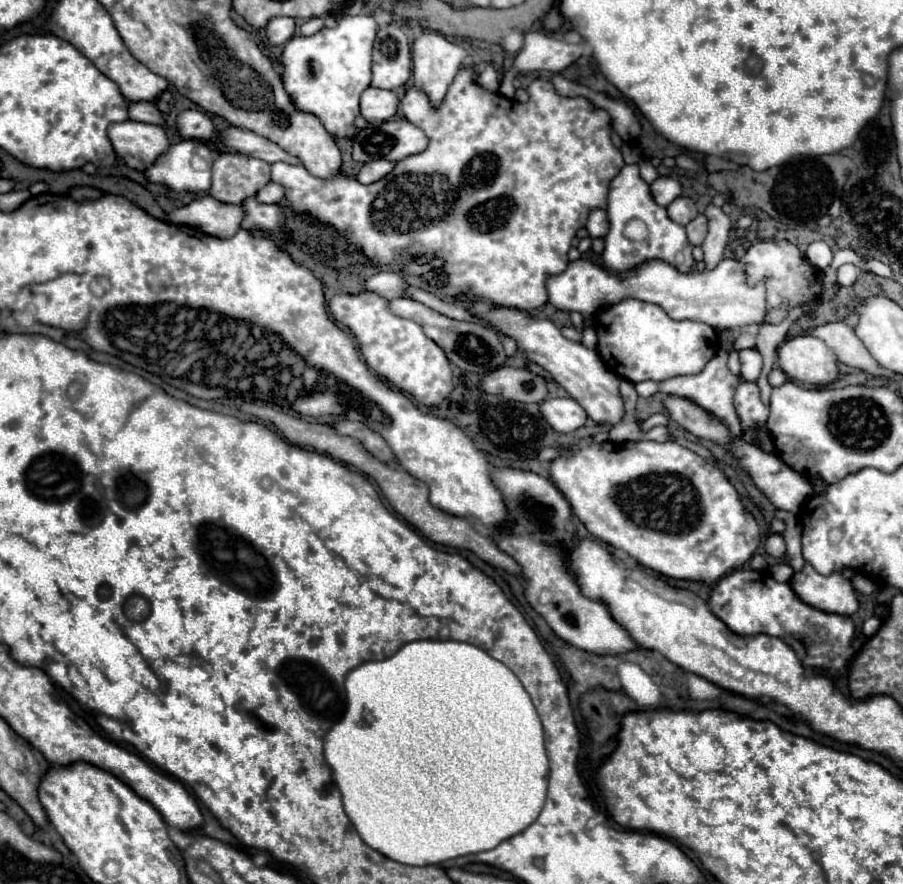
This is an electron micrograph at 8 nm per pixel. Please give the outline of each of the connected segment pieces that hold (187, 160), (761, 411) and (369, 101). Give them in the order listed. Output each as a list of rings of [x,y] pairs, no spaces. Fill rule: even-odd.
[[[185,139],[171,145],[169,153],[145,171],[145,177],[153,183],[171,187],[173,191],[201,193],[211,187],[213,161],[213,153],[203,141]]]
[[[741,381],[735,391],[733,405],[735,405],[735,411],[739,413],[743,431],[749,431],[749,429],[767,431],[765,423],[769,417],[769,409],[763,405],[763,401],[759,397],[759,387],[755,383]]]
[[[367,87],[361,95],[361,115],[369,123],[383,123],[389,121],[397,113],[399,99],[393,91]]]

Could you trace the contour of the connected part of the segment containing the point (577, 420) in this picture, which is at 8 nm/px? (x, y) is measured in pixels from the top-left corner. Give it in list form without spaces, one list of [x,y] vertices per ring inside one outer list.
[[[571,397],[547,399],[541,403],[541,413],[547,423],[559,433],[573,433],[587,423],[585,409]]]

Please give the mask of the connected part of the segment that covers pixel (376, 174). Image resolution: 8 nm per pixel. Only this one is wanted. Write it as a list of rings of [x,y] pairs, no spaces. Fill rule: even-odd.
[[[377,159],[373,163],[365,163],[361,167],[361,171],[357,173],[357,181],[365,183],[365,185],[375,183],[375,181],[383,179],[391,169],[393,169],[393,163],[389,163],[387,159]]]

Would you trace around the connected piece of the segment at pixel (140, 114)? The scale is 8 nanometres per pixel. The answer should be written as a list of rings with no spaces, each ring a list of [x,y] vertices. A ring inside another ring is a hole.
[[[129,103],[129,117],[133,121],[167,127],[167,121],[163,119],[163,115],[159,113],[155,103]]]

